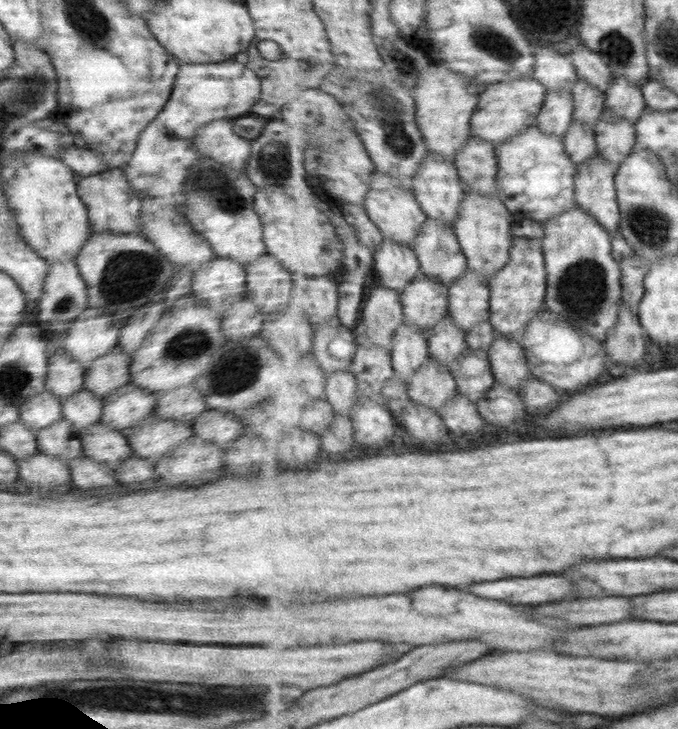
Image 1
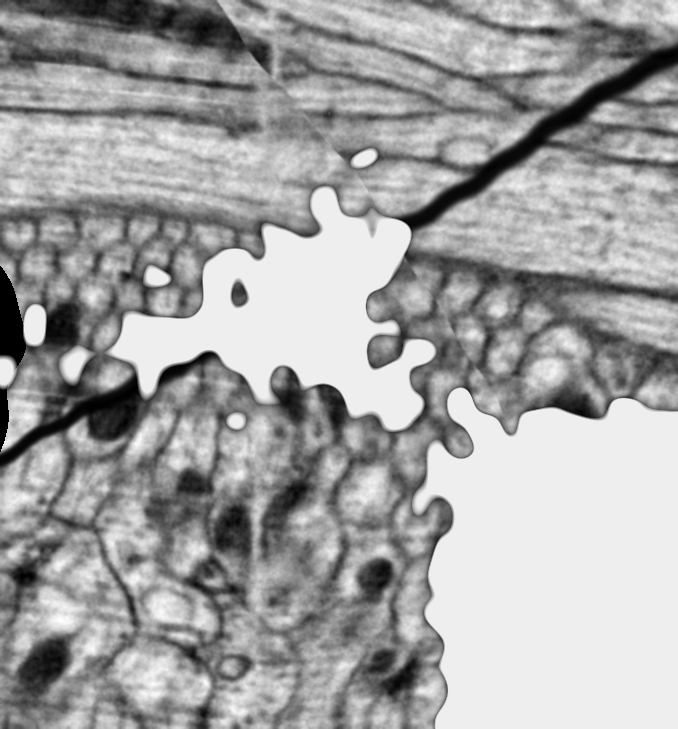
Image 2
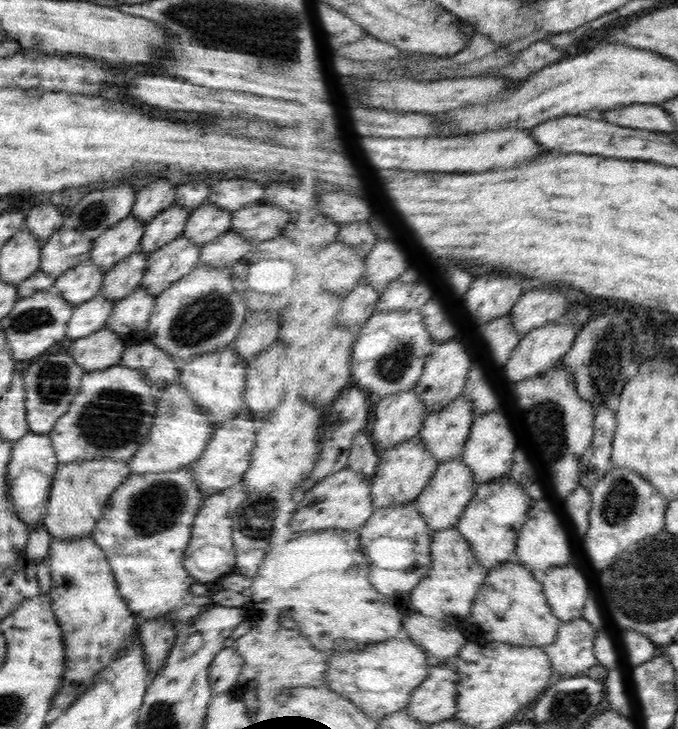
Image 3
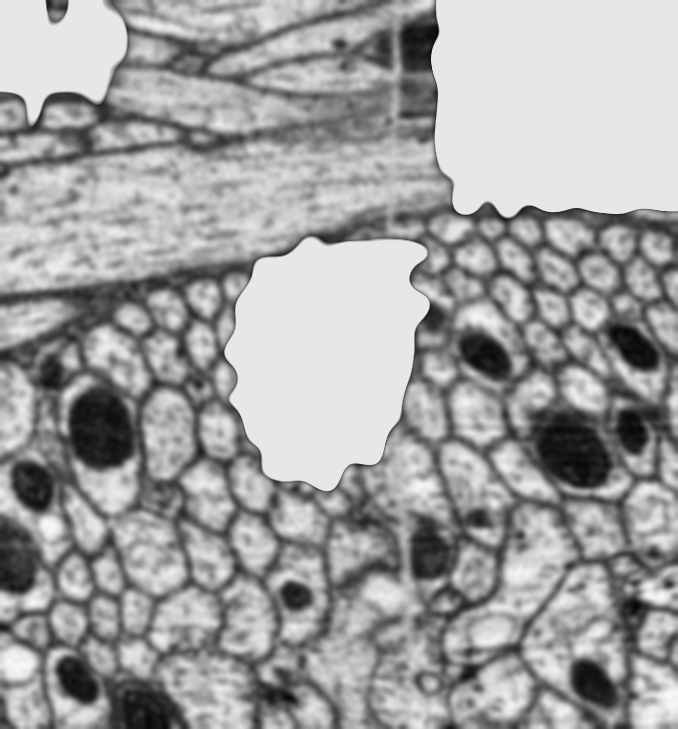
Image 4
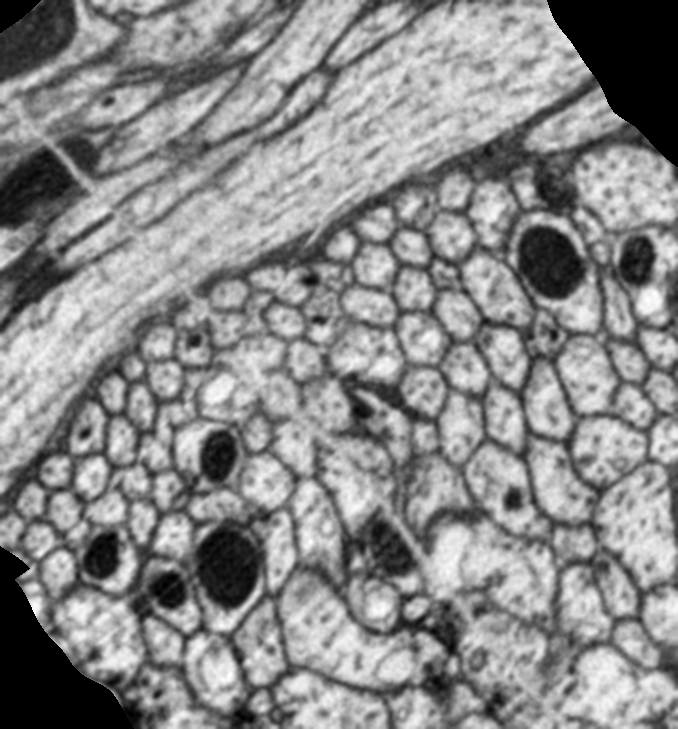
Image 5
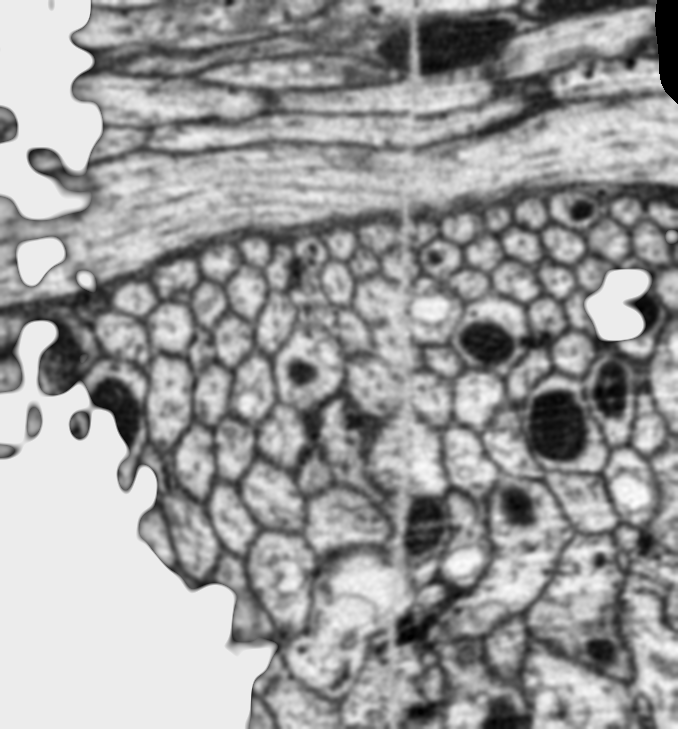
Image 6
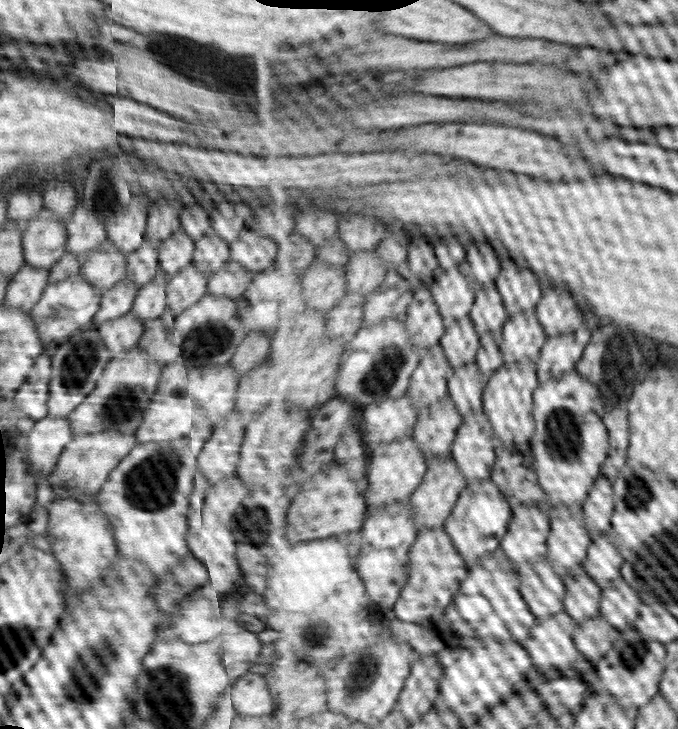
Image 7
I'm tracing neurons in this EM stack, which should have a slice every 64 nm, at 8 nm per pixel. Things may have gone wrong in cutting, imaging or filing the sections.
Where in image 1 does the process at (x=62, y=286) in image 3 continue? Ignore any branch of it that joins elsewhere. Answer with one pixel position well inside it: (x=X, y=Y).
(x=38, y=410)

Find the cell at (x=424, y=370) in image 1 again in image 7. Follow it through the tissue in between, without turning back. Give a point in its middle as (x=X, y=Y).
(x=454, y=292)

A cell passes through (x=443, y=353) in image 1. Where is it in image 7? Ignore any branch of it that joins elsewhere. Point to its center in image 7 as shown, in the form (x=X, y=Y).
(x=459, y=343)

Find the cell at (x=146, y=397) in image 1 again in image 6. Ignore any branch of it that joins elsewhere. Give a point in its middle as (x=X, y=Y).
(x=511, y=277)

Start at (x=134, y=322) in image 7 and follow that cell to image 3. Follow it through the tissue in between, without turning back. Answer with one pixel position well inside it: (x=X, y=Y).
(x=93, y=352)

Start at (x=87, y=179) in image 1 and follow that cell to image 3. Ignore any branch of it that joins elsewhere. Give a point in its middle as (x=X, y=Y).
(x=76, y=491)

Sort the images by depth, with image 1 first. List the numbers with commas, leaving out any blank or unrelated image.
1, 2, 4, 5, 6, 3, 7

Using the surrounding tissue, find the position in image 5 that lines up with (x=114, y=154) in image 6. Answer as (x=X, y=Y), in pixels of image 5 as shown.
(x=370, y=45)

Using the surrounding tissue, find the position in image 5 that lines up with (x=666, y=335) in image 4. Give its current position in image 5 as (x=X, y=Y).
(x=68, y=577)

